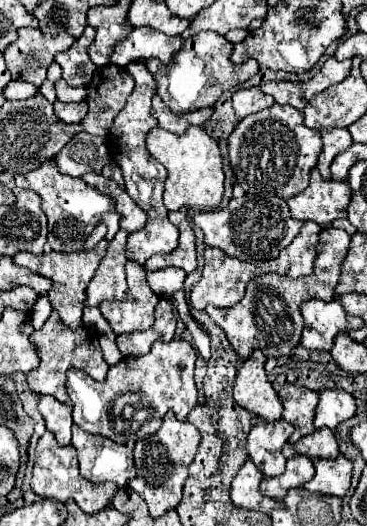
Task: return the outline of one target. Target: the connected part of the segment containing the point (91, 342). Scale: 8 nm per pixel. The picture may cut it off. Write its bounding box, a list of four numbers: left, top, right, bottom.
[27,311,109,401]

